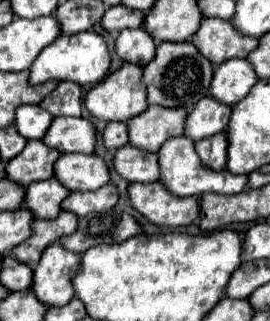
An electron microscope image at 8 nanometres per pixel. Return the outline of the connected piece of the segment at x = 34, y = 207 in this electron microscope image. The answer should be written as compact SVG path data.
M56 178L34 182L26 186L24 190L24 208L30 208L32 216L38 220L50 220L58 216L60 212L60 202L68 196L70 192L58 184Z

